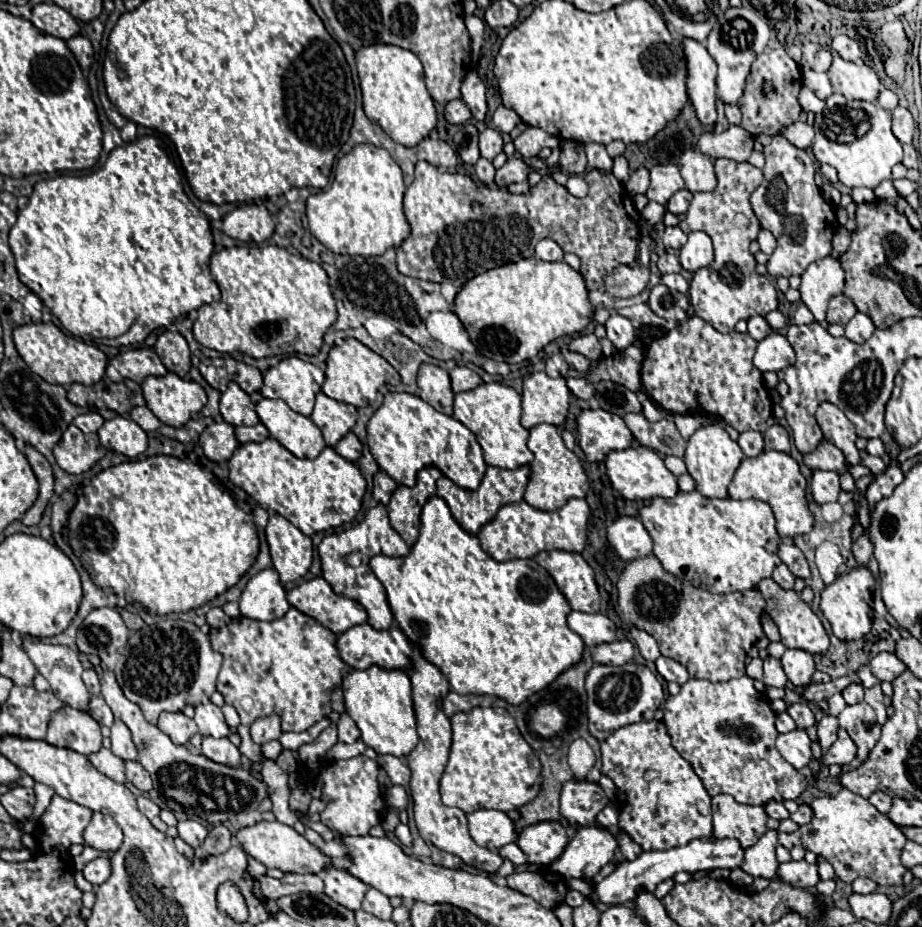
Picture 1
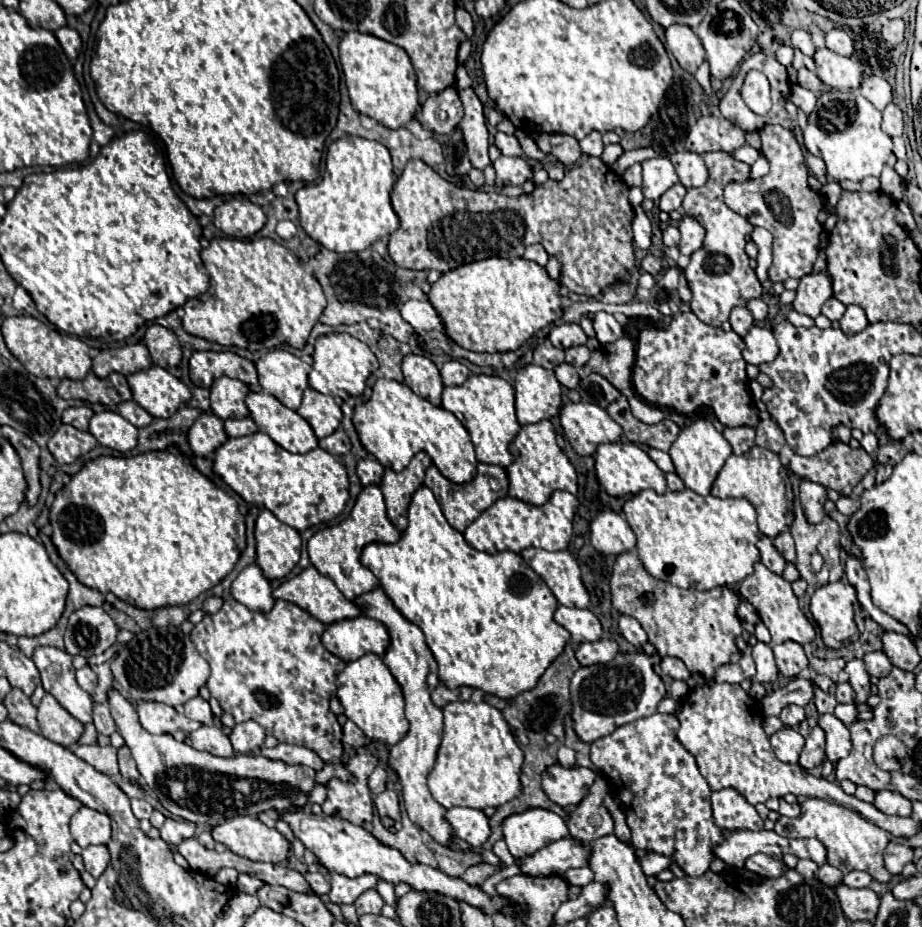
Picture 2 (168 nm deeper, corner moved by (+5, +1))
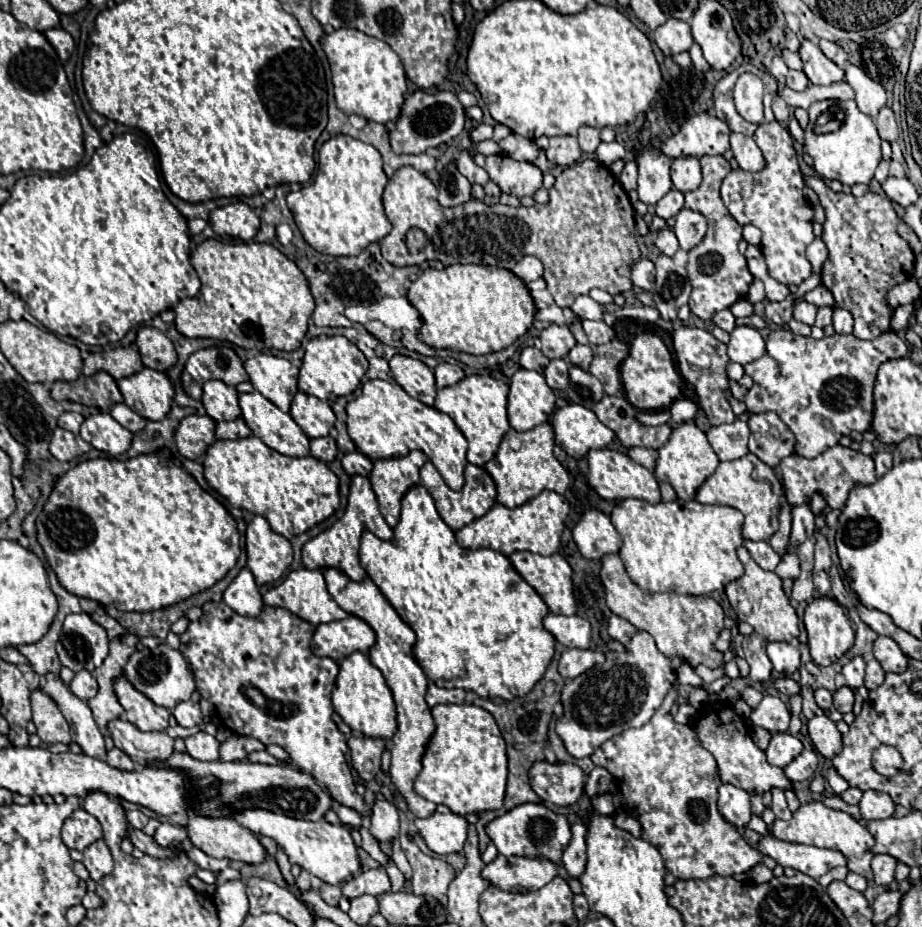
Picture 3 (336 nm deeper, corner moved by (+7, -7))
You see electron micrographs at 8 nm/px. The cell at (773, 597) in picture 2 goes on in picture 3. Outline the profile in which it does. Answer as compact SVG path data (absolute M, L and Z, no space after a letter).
M741 546L737 552L739 560L745 566L745 574L739 580L733 580L725 586L727 600L731 608L735 610L737 618L741 622L747 622L755 628L759 636L763 636L767 642L791 642L793 638L799 638L799 618L795 608L791 606L789 598L783 592L781 578L775 572L767 572L755 564L751 554Z

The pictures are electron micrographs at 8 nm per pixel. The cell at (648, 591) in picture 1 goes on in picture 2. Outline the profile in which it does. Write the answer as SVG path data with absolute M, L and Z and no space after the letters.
M635 550L623 552L617 556L613 572L611 572L611 600L613 600L613 608L621 614L633 616L639 620L639 624L643 626L643 630L649 636L649 642L655 646L655 650L661 656L675 656L679 660L685 662L687 670L691 674L701 674L705 680L711 680L715 670L723 664L729 662L731 654L737 652L735 646L735 638L741 636L743 628L741 628L741 620L737 618L737 606L739 606L739 596L735 592L731 592L729 588L711 588L705 592L699 592L695 588L689 590L681 590L669 582L657 580L653 578L643 564L637 558Z

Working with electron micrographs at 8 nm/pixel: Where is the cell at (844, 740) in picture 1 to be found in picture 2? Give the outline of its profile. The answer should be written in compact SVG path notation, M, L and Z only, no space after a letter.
M821 714L819 728L823 728L825 738L827 738L827 746L825 746L827 760L835 764L837 760L845 758L851 750L851 738L849 738L847 726L833 714Z

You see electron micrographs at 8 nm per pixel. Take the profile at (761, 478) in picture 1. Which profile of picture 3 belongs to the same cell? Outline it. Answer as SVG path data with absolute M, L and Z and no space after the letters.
M745 454L739 460L731 462L721 462L715 474L711 474L703 486L697 490L695 500L701 504L725 504L741 510L745 514L745 524L743 524L743 538L747 540L769 540L777 530L771 524L773 508L770 501L780 501L783 496L783 487L779 482L773 468L761 462L755 454Z

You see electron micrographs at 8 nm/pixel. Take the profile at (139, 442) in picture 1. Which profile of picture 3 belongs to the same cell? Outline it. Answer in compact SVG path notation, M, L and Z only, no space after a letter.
M105 412L89 416L81 426L81 436L93 448L97 448L109 456L125 454L131 446L131 438L133 438L133 434L127 428L123 428L119 422L115 422Z

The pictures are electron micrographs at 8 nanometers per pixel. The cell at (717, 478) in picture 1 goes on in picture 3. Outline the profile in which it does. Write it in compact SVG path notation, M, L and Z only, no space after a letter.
M683 422L677 428L673 428L673 434L669 438L669 442L657 450L659 452L659 460L657 460L657 468L655 468L655 476L663 482L669 482L677 496L681 500L693 500L699 486L717 470L719 466L719 458L715 456L707 436L703 430L699 430L695 426L695 422Z

